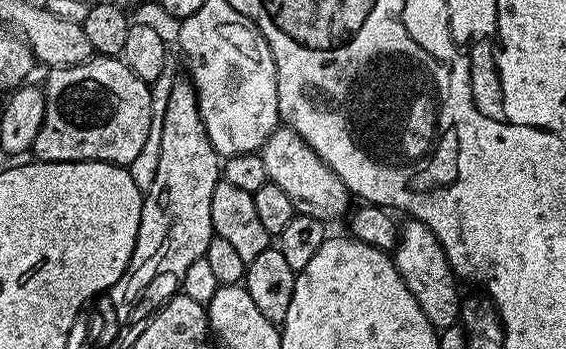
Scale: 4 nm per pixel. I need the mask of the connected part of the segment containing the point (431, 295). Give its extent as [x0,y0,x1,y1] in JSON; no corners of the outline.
[394,219,462,331]

